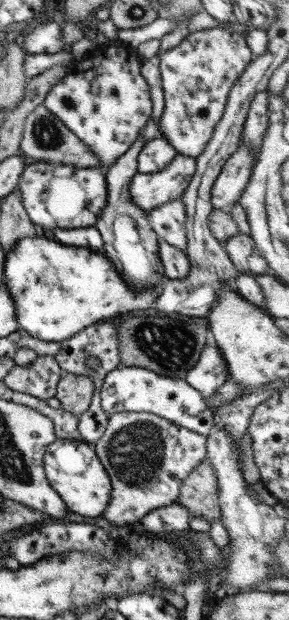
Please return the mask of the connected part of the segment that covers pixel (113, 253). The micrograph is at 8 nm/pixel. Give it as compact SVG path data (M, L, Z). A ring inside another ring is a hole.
M141 133L130 149L120 155L105 172L106 205L102 207L100 218L96 219L94 228L97 229L102 240L102 254L112 262L114 270L122 276L123 280L132 286L132 290L156 288L165 281L162 265L158 260L156 234L152 232L147 220L147 213L142 212L128 196L129 179L136 174L136 155L142 149L144 142Z

